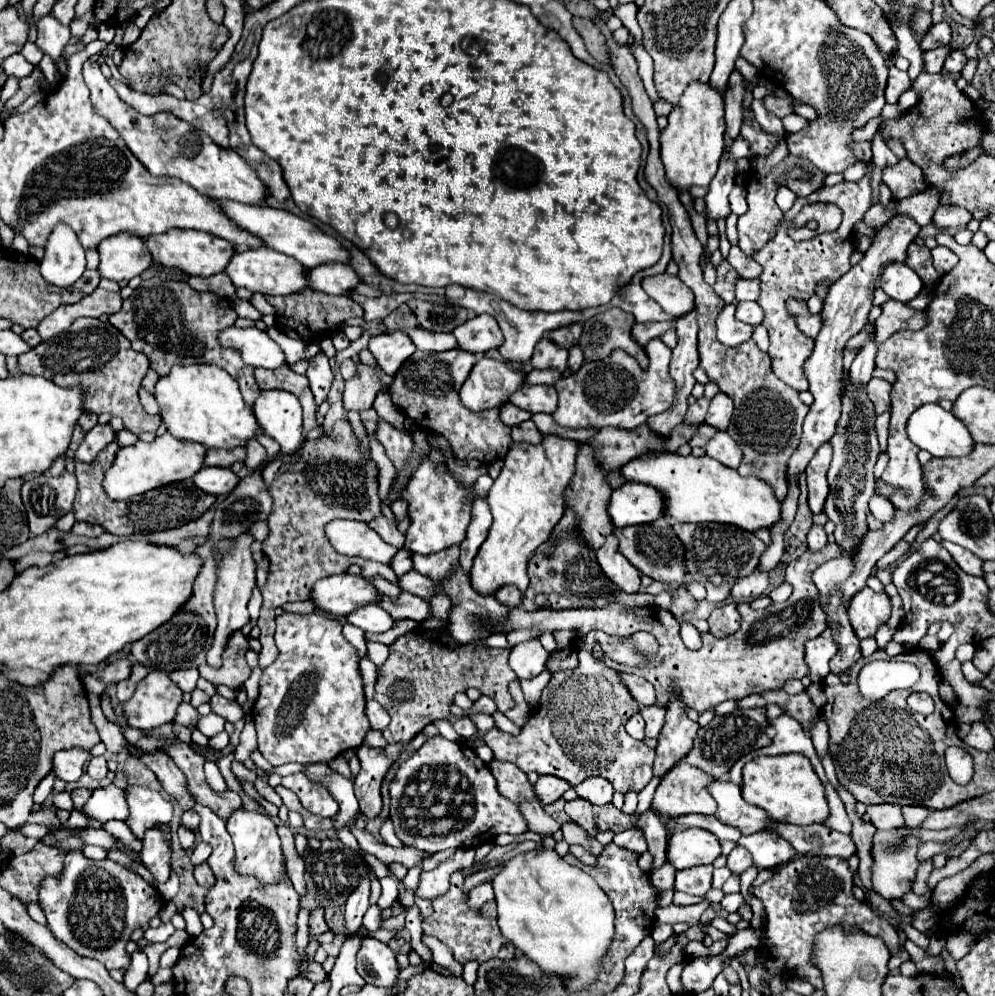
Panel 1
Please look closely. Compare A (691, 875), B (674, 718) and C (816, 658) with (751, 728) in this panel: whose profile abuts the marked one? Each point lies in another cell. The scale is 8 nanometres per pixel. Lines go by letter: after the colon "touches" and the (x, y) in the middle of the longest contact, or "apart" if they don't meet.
A: apart
B: touches (692, 744)
C: apart

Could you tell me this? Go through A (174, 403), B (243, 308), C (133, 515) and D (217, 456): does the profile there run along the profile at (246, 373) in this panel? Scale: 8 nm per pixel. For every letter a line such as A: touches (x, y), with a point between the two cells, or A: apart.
A: touches (217, 366)
B: touches (233, 308)
C: apart
D: apart

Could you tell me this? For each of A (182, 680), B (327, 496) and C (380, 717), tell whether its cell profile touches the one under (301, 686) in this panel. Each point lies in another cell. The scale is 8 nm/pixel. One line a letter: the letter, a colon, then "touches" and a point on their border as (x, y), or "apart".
A: apart
B: touches (274, 643)
C: touches (366, 714)

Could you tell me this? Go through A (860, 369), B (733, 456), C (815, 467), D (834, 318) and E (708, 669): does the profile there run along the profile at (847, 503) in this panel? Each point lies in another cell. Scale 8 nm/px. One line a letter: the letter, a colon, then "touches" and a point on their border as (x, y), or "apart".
A: touches (856, 386)
B: apart
C: touches (826, 475)
D: touches (838, 419)
E: touches (840, 547)

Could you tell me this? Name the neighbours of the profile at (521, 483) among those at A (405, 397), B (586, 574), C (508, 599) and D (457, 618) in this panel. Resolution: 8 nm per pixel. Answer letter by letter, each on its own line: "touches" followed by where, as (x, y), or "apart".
A: touches (508, 450)
B: touches (536, 550)
C: touches (508, 585)
D: touches (476, 590)

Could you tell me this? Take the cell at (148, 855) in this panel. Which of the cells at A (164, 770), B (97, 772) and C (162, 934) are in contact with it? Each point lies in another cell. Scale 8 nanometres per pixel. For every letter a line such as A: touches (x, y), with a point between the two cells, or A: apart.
A: apart
B: apart
C: apart

